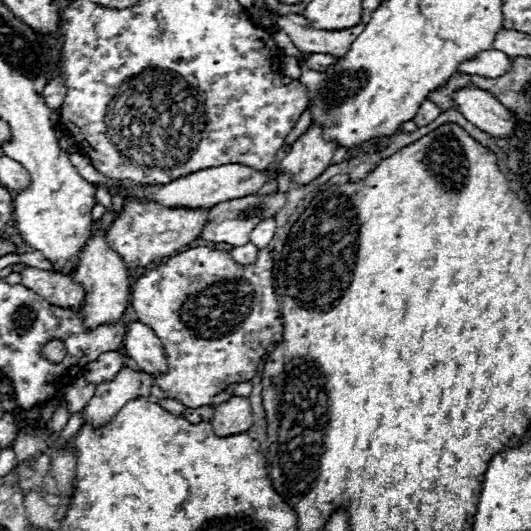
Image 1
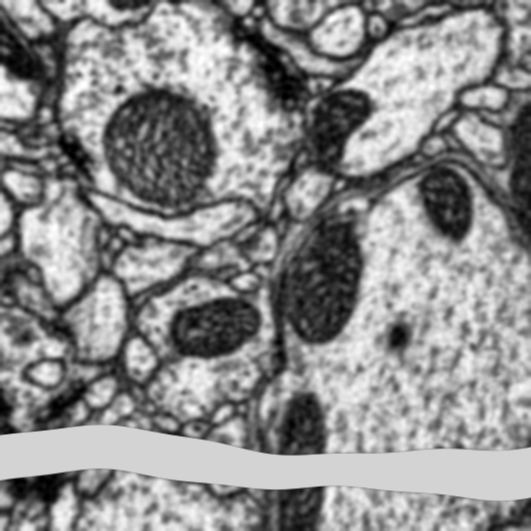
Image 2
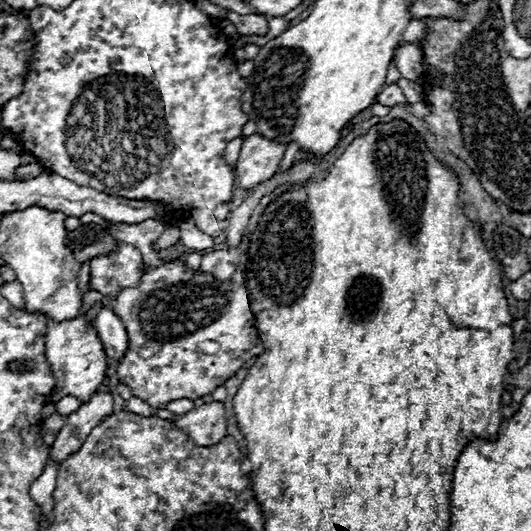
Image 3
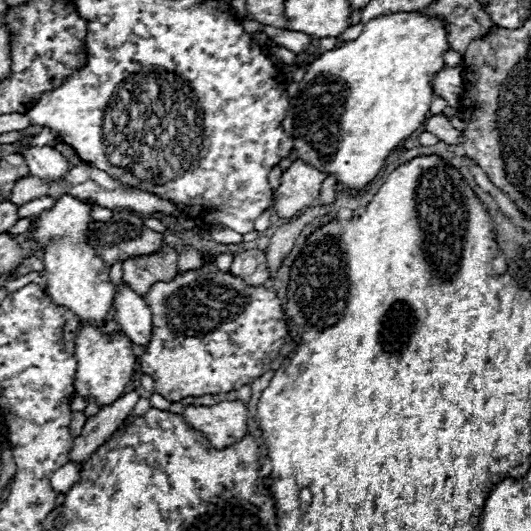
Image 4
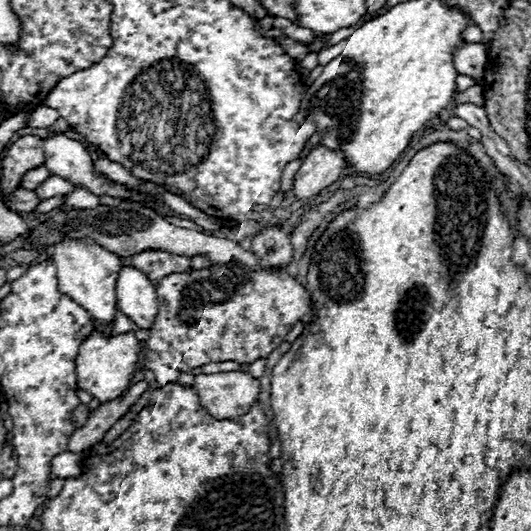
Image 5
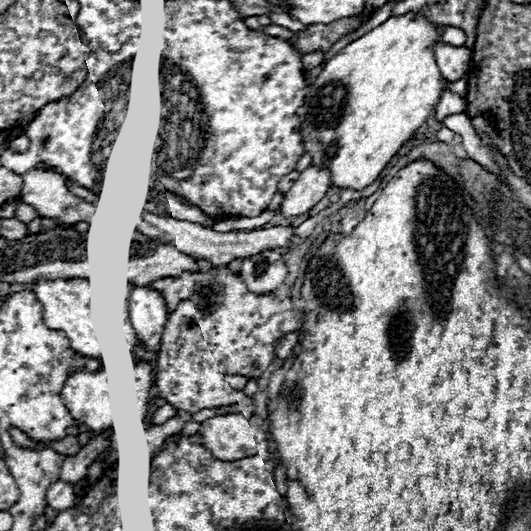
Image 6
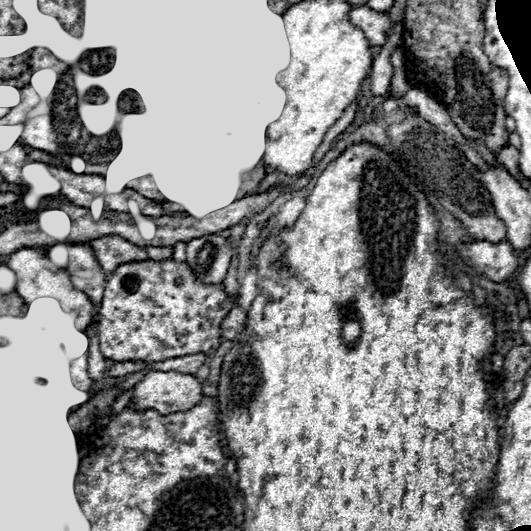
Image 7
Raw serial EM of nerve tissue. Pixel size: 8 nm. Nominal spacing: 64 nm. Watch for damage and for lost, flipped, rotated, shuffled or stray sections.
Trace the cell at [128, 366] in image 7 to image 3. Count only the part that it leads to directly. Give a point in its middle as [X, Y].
[78, 426]

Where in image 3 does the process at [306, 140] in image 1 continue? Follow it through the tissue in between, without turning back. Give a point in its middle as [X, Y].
[259, 159]

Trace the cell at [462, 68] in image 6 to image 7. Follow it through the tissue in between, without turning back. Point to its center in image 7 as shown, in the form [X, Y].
[378, 26]

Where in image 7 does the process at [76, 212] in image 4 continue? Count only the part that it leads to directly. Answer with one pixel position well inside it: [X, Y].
[42, 280]

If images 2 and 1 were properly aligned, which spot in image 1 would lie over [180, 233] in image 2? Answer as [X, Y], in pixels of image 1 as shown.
[178, 202]

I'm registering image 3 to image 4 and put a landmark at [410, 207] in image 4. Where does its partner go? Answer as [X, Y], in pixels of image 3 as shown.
[369, 182]

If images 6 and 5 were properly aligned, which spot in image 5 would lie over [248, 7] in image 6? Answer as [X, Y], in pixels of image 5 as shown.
[253, 13]

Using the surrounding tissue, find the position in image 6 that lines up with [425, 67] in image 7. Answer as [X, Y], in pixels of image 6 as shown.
[488, 100]

